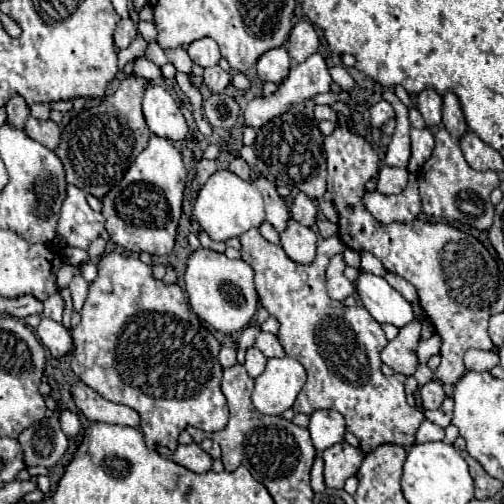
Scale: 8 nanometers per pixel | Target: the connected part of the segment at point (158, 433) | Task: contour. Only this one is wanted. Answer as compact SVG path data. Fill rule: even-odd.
M113 251L101 257L99 277L89 283L89 295L81 309L81 323L71 329L71 337L75 341L71 359L73 373L107 401L127 405L139 413L139 429L149 449L167 447L175 451L177 437L187 425L207 433L227 425L229 409L221 393L223 367L217 361L221 343L213 333L197 333L197 329L189 325L189 301L181 287L155 279L151 265L145 265L137 255L123 257Z

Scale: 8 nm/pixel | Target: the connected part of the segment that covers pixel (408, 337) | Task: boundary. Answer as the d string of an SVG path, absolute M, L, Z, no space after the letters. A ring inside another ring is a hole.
M411 321L409 325L401 327L399 335L387 343L381 353L381 361L389 365L395 373L401 375L415 375L419 361L417 361L417 345L419 345L419 331L421 323Z

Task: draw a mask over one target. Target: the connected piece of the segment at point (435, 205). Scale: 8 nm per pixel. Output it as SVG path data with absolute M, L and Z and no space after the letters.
M441 127L435 133L435 149L419 171L419 193L423 213L429 217L457 221L487 231L493 225L493 205L489 201L489 195L495 187L499 187L497 173L471 169L463 159L459 141L453 135L449 135L447 129Z

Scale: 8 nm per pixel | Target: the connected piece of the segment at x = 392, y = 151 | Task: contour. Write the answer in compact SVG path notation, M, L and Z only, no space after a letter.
M383 91L381 95L383 95L385 101L389 101L393 105L393 109L395 109L395 121L397 121L397 127L395 127L393 139L391 139L389 147L387 147L387 157L385 157L383 163L389 165L389 167L407 167L409 157L411 157L409 109L397 99L397 95L393 91Z

